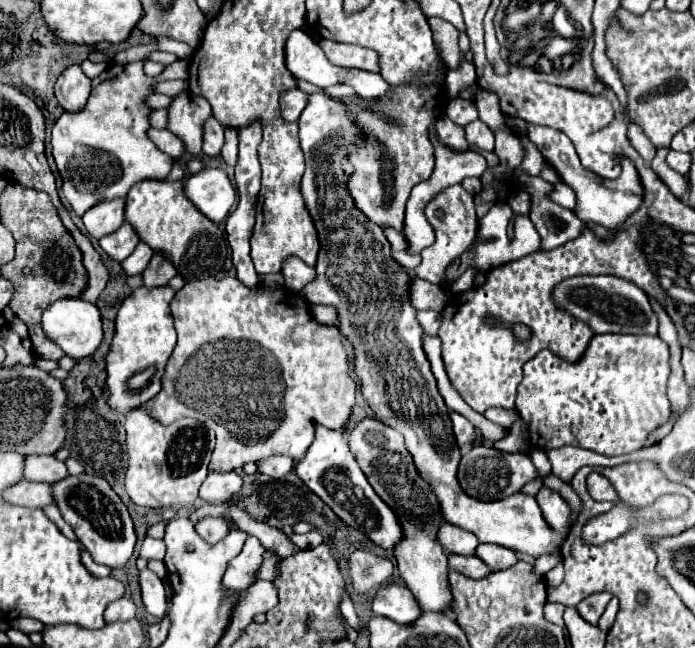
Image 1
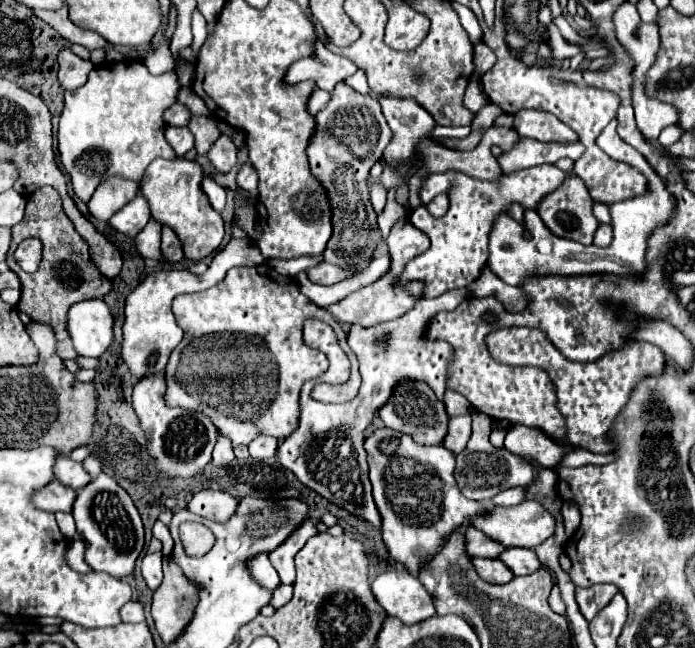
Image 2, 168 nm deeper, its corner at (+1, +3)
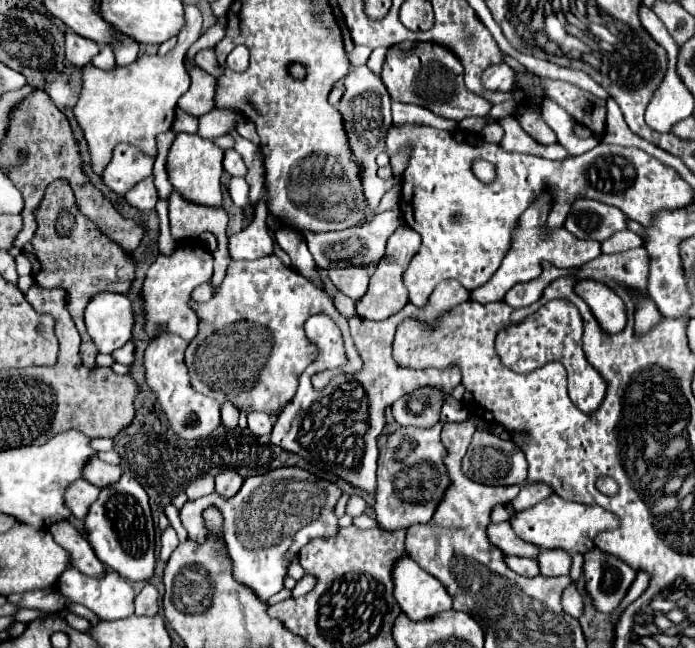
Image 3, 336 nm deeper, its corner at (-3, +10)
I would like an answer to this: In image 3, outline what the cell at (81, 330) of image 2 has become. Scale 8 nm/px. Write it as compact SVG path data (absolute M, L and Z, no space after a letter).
M119 293L95 295L85 309L85 325L99 353L113 353L123 347L135 325L129 297Z

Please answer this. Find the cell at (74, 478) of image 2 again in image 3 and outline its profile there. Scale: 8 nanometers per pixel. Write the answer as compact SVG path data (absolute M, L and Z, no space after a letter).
M93 457L87 463L87 469L83 471L83 479L87 479L93 485L97 485L99 489L117 483L121 479L121 475L123 475L123 469L119 469L115 465L109 465L109 463L103 463L97 457Z

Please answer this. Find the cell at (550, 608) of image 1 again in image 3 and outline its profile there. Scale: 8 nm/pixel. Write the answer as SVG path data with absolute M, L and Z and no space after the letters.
M571 585L569 587L569 591L567 593L563 593L563 609L571 615L571 617L575 617L575 619L579 619L581 615L583 615L583 595L581 595L581 591L575 587L575 585Z

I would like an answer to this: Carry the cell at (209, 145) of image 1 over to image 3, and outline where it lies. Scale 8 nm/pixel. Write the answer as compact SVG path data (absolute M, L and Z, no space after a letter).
M235 149L225 151L223 165L225 165L225 171L227 171L231 177L245 177L245 175L247 175L247 167L245 167L241 155L239 155Z

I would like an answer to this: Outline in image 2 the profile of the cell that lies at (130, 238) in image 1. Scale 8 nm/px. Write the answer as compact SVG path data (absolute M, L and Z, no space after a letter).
M135 196L135 200L131 200L127 206L123 206L111 220L111 228L117 230L119 234L125 234L129 238L135 238L143 226L149 222L151 214L147 212L147 200L143 200L143 196Z

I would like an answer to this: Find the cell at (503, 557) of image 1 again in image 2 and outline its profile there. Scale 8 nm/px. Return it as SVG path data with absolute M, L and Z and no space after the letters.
M505 548L499 554L499 560L515 574L523 576L525 572L535 572L535 568L541 568L541 562L537 560L535 552L529 548Z

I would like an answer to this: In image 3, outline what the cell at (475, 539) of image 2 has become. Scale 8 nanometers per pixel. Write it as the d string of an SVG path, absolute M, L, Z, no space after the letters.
M509 521L503 523L493 523L489 525L489 537L491 543L495 543L505 555L517 555L517 557L537 557L541 553L541 549L529 541L523 541L521 537L515 535L515 531L511 529Z

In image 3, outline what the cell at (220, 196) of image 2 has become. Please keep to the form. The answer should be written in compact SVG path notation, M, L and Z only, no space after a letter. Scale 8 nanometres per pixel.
M233 177L231 183L229 183L229 193L231 193L231 199L233 199L233 203L237 207L245 209L245 207L251 205L251 201L249 201L249 185L247 185L245 179Z

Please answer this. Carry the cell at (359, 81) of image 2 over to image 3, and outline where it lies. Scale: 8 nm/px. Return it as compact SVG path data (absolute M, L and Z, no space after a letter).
M379 47L379 49L375 49L375 51L373 51L371 59L367 61L367 65L371 65L371 71L375 71L375 73L381 73L387 53L389 53L389 49L387 49L387 47Z

